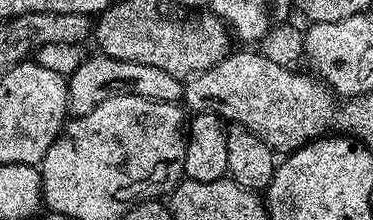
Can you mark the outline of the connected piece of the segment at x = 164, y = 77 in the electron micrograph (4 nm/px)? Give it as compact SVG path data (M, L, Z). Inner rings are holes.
M100 52L86 57L73 74L68 75L69 114L80 116L91 112L91 108L99 108L103 100L116 94L134 94L144 98L154 98L160 102L180 103L185 96L182 79L171 76L171 72L163 72L163 68L151 68L147 64L135 64L127 60L109 58Z

